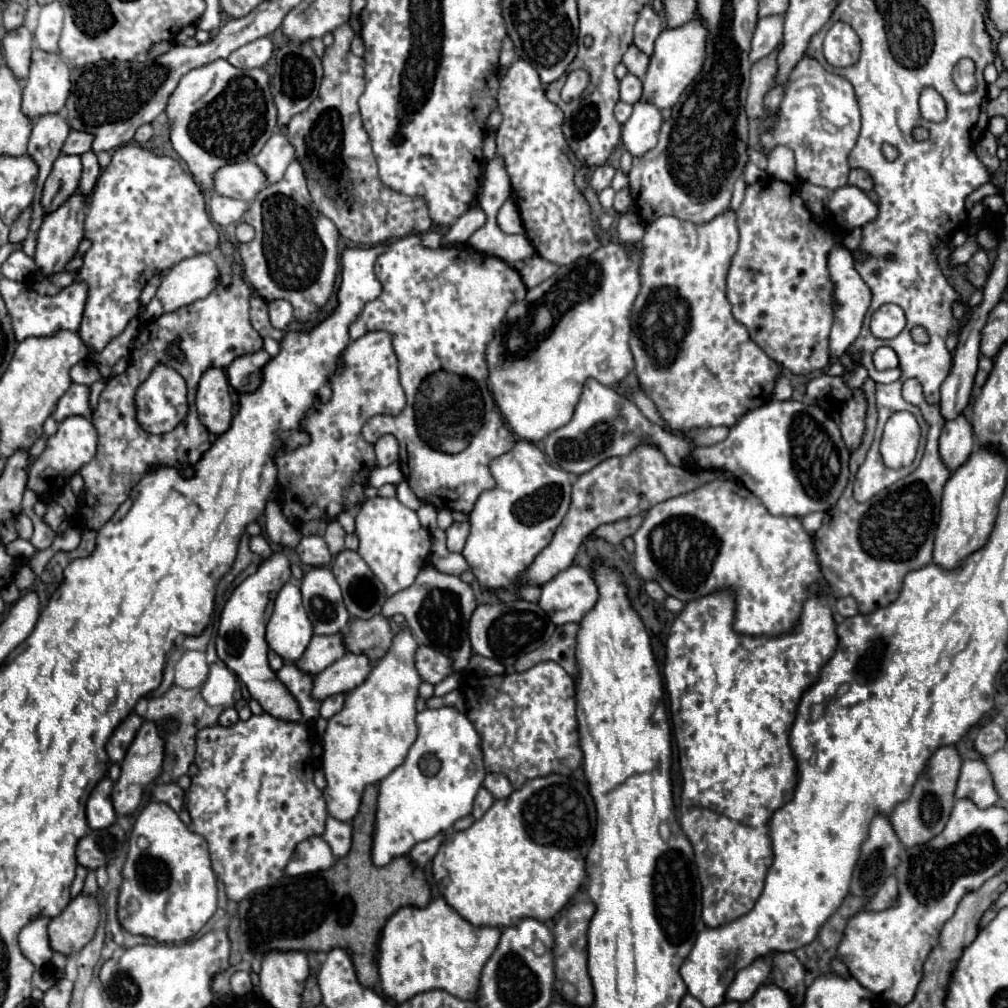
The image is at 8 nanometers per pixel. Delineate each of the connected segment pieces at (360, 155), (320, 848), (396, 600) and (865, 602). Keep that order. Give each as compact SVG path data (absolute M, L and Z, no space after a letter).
M341 25L333 31L333 37L333 45L325 47L323 53L325 75L319 95L307 111L295 115L287 125L287 137L295 147L295 157L305 167L313 203L321 215L335 223L345 239L359 245L375 245L395 237L425 233L433 227L433 221L423 197L399 195L379 181L369 135L363 129L357 107L357 99L365 89L365 63L349 49L353 39L351 25Z
M309 837L307 841L299 843L289 865L285 867L287 877L315 873L319 869L329 869L335 863L331 847L325 843L323 837Z
M425 565L419 571L419 577L415 579L415 583L411 587L395 593L393 597L389 597L385 601L383 615L385 617L403 615L419 645L435 647L437 651L441 651L443 655L453 659L455 671L461 671L467 667L471 653L473 653L469 635L467 635L467 625L469 625L469 619L471 619L471 613L475 611L475 607L477 607L477 603L475 603L471 587L467 583L463 583L455 575L439 573L439 569L435 569L435 565Z
M923 403L923 419L929 425L929 437L921 465L909 477L899 479L867 503L857 503L849 485L837 505L827 511L827 517L815 537L817 557L821 569L825 567L823 577L831 593L835 597L853 595L859 605L859 613L871 613L895 601L901 591L903 577L933 561L941 491L951 471L939 455L939 435L945 425L939 403Z

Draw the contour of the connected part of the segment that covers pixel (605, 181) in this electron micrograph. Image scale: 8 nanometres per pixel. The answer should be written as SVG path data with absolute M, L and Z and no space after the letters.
M601 165L601 167L597 167L597 169L593 171L593 177L591 177L591 187L599 193L601 189L605 189L605 187L611 185L613 175L615 175L615 167L611 167L611 165Z

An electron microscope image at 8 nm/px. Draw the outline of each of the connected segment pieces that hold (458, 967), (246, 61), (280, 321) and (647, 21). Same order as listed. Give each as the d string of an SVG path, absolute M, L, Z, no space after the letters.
M445 897L433 899L427 907L401 907L383 927L379 941L379 975L387 997L397 1003L417 993L443 989L459 999L477 1001L479 973L495 951L501 931L497 927L475 927L465 921Z
M259 37L239 49L235 49L229 55L229 63L241 70L249 70L249 67L263 67L273 53L273 43L269 37Z
M275 299L275 301L269 301L269 319L271 319L271 325L275 329L281 329L285 331L287 325L291 323L293 319L293 309L291 309L291 303L289 301L283 301L283 299Z
M645 5L643 11L639 13L639 19L635 23L635 39L633 39L633 45L651 55L653 49L655 49L655 39L659 37L659 33L663 31L663 25L661 25L661 19L659 15L653 11L651 5Z

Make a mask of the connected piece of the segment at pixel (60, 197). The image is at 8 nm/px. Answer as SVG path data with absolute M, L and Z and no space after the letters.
M59 155L41 195L41 205L45 207L45 213L55 211L61 203L65 203L67 197L71 197L81 179L81 157L75 155Z

